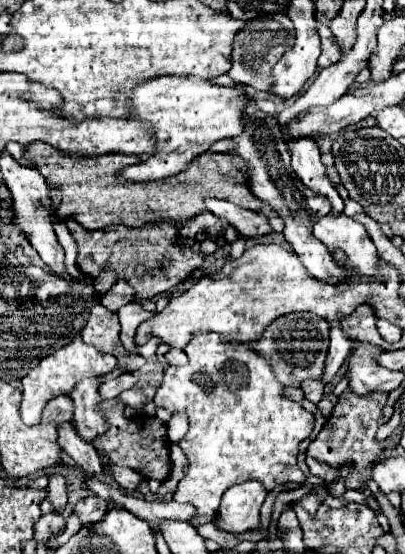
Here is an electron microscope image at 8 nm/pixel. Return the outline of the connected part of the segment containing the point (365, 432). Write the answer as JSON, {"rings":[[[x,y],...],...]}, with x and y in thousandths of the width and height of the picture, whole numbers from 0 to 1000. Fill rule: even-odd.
{"rings":[[[854,702],[825,735],[825,745],[815,749],[815,756],[756,814],[756,821],[770,821],[775,829],[810,836],[820,847],[844,847],[864,839],[864,850],[854,857],[854,883],[889,883],[899,875],[894,865],[914,861],[919,839],[948,818],[948,796],[928,792],[928,778],[938,771],[943,738],[953,735],[953,724],[958,709],[943,706],[884,717],[864,713],[864,702]]]}

